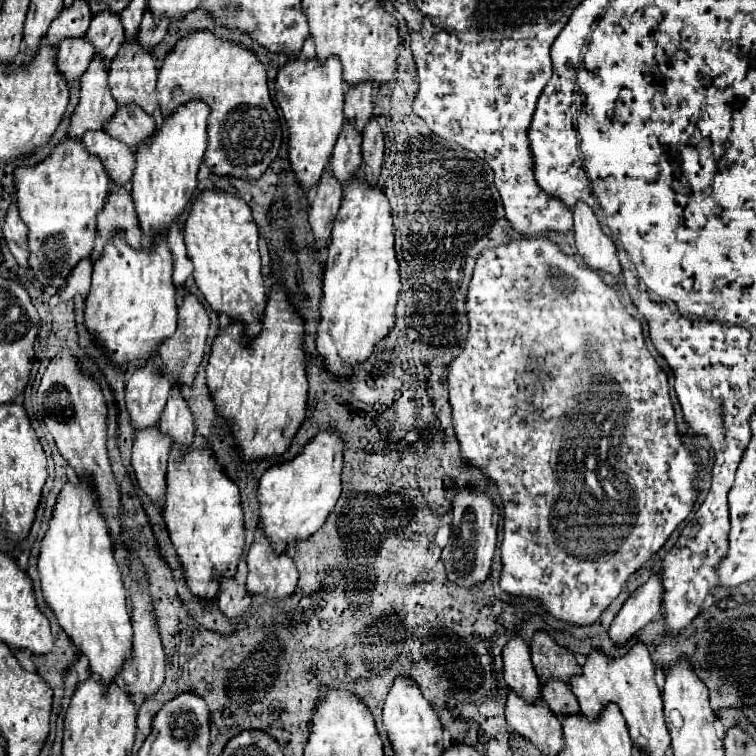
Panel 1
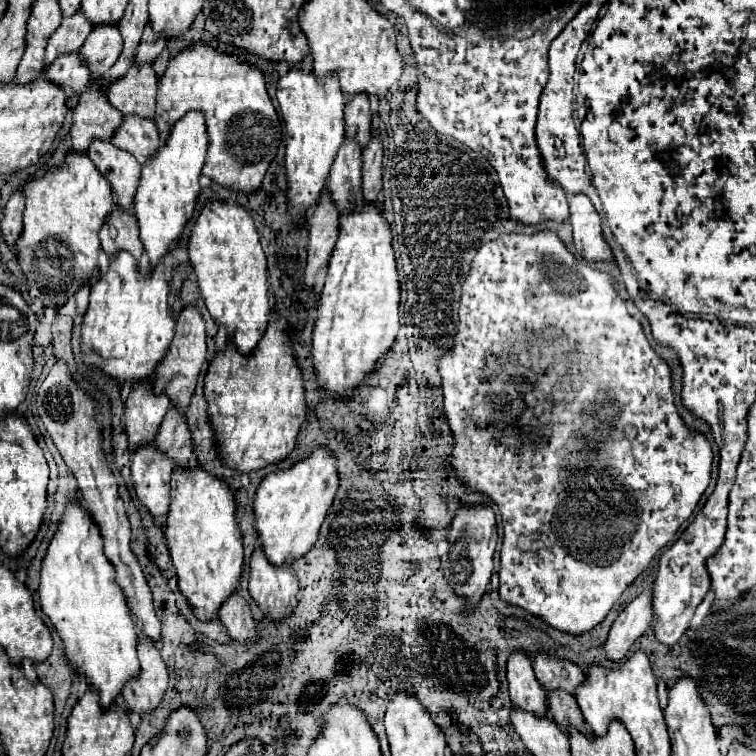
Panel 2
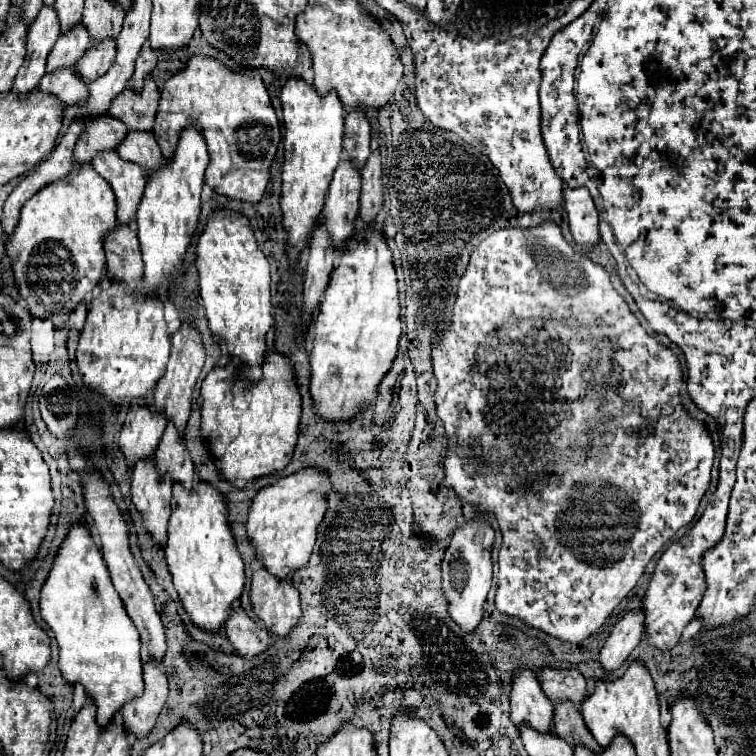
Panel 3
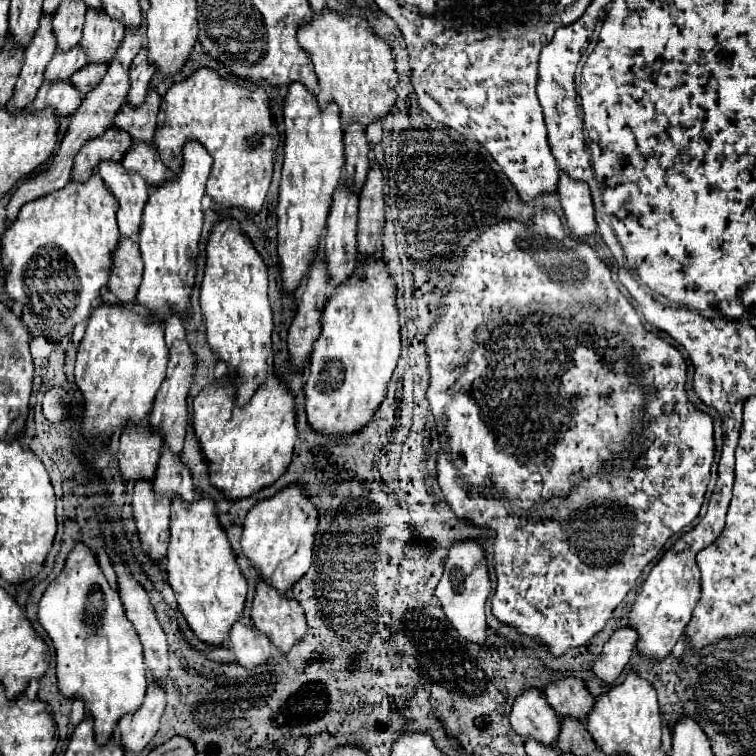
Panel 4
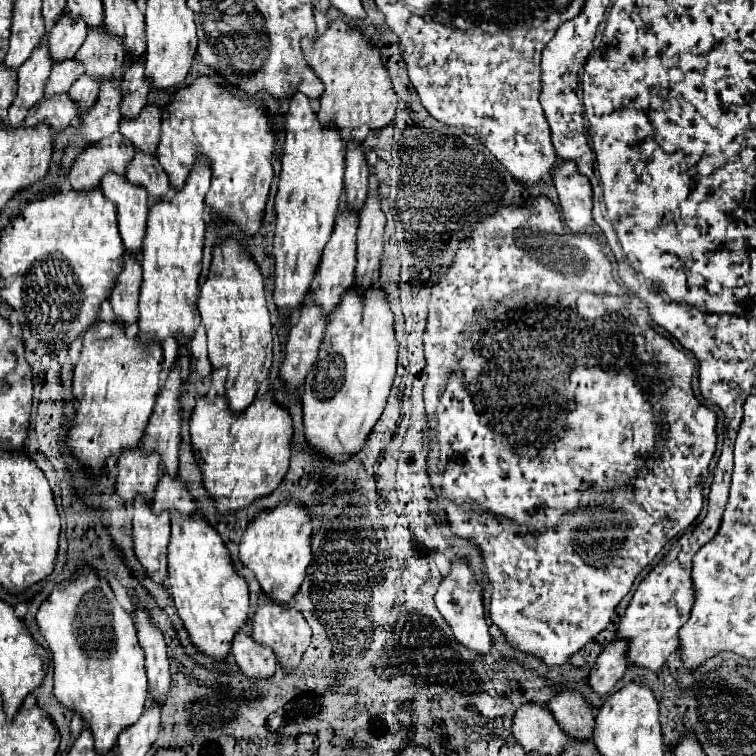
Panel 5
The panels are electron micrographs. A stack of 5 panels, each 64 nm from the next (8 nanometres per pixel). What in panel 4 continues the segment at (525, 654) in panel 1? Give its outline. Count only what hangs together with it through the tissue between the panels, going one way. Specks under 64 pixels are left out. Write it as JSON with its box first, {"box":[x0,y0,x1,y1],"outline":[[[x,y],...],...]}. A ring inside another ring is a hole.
{"box":[510,686,558,746],"outline":[[[532,686],[516,696],[510,712],[510,726],[524,740],[536,738],[538,742],[552,746],[558,738],[558,716],[544,700],[542,692]]]}

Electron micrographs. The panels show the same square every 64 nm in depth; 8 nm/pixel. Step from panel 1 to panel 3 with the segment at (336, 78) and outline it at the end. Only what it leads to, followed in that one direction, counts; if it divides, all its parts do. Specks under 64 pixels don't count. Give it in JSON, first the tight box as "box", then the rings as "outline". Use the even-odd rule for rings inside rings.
{"box":[280,78,344,256],"outline":[[[288,78],[286,84],[280,90],[280,102],[284,112],[284,170],[282,170],[282,214],[284,214],[284,226],[288,230],[288,254],[296,256],[306,248],[306,240],[310,236],[310,230],[314,228],[314,222],[320,218],[320,212],[324,208],[328,184],[334,172],[334,166],[340,160],[342,154],[342,136],[344,136],[344,110],[338,102],[338,94],[330,90],[330,94],[320,96],[314,86],[310,86],[302,78]]]}

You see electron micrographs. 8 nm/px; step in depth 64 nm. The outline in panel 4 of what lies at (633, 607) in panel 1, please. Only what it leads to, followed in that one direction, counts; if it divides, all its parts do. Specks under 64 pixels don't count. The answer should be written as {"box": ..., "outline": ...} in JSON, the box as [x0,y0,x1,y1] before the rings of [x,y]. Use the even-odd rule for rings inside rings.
{"box":[592,626,638,684],"outline":[[[622,626],[618,628],[610,640],[604,644],[602,654],[596,658],[592,672],[602,678],[606,684],[614,682],[618,678],[618,674],[624,670],[624,666],[628,664],[634,648],[636,648],[636,640],[638,640],[638,632],[632,626]]]}

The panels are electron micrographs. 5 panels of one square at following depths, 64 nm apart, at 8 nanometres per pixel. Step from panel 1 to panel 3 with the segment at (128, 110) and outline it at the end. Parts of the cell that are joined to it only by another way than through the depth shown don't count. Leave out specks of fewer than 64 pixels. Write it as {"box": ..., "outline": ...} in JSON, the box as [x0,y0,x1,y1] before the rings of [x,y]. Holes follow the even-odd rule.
{"box":[116,130,162,174],"outline":[[[128,130],[116,150],[124,160],[146,166],[146,174],[162,164],[162,152],[154,132],[146,134],[146,130]]]}

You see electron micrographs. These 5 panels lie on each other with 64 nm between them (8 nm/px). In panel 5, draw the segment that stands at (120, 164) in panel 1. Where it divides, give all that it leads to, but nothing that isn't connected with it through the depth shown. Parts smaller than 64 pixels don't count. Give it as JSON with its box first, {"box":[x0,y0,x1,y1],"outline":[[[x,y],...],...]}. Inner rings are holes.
{"box":[102,172,148,254],"outline":[[[106,172],[102,178],[102,190],[104,196],[118,206],[118,228],[126,250],[138,254],[142,248],[148,214],[146,188],[132,184],[126,176]]]}

